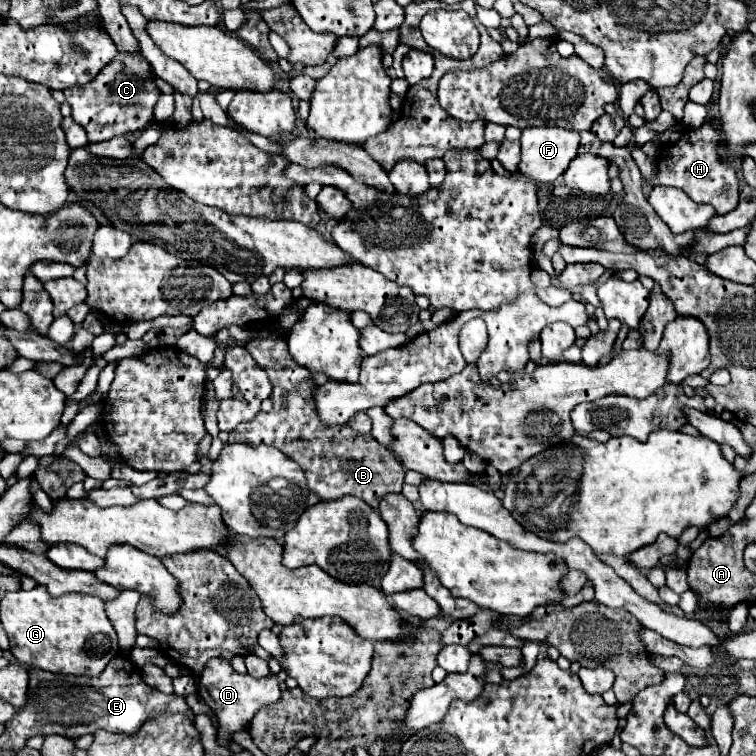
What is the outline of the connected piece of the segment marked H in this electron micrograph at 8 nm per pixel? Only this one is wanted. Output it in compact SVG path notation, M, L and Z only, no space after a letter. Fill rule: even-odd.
M703 124L699 128L685 128L681 138L665 146L657 158L657 178L651 180L651 186L675 186L683 190L693 202L711 204L717 214L727 214L737 208L739 202L739 180L735 168L729 164L723 148L721 136L711 124Z

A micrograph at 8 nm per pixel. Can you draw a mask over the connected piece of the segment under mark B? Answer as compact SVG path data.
M259 338L259 340L251 340L245 348L253 354L255 360L269 360L263 366L263 370L269 374L269 380L273 384L273 392L269 396L273 402L273 410L259 412L251 422L239 424L233 432L229 432L229 444L253 444L253 446L267 444L267 446L279 448L301 466L301 470L307 476L309 490L319 494L321 500L337 500L351 494L351 496L363 498L371 508L377 508L385 494L401 492L405 468L403 464L397 462L391 450L381 446L371 434L359 434L351 430L349 424L335 424L335 428L323 428L319 414L315 414L315 388L319 386L313 382L313 372L309 368L303 368L289 358L285 338Z

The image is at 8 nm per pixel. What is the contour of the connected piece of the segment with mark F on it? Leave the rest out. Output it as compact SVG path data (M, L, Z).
M527 126L521 132L521 162L519 172L529 176L533 182L555 182L569 166L569 162L577 156L579 148L579 134L553 128L553 126Z

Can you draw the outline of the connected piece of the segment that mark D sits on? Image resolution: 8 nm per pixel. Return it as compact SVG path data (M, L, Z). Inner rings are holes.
M211 658L205 664L201 678L199 678L197 692L207 702L207 706L213 710L213 714L217 718L217 744L219 746L227 748L227 744L231 744L231 740L233 740L233 734L243 730L251 722L255 712L259 712L259 708L263 708L267 704L275 704L275 700L279 700L279 696L281 696L279 682L286 680L287 672L282 668L280 674L270 676L277 677L257 679L249 674L239 674L234 671L230 662L223 660L223 658ZM261 684L265 684L263 690L261 690Z

